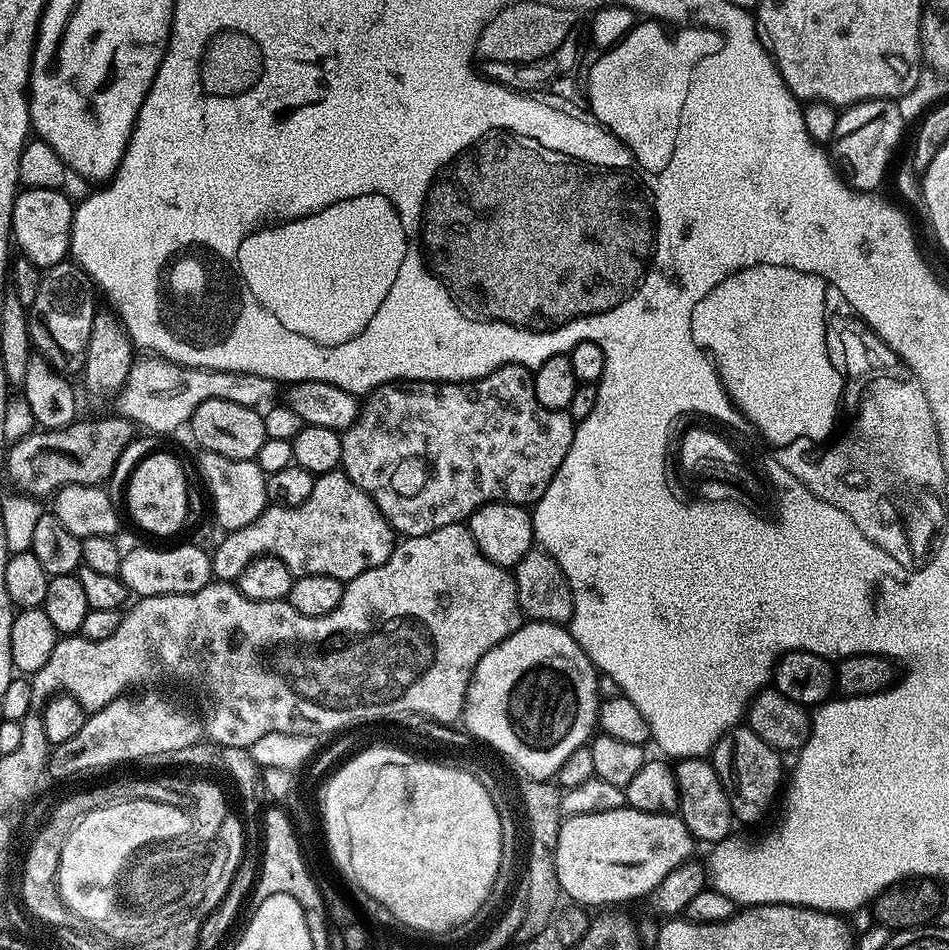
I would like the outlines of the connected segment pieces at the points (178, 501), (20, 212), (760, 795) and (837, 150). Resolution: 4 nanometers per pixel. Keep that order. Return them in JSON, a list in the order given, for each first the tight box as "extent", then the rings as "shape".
[{"extent":[128,452,189,536],"shape":[[[156,452],[146,457],[128,480],[128,512],[133,522],[152,536],[174,535],[180,527],[185,527],[188,518],[189,487],[183,466],[170,453]]]},{"extent":[11,187,74,270],"shape":[[[21,187],[14,198],[11,239],[20,247],[19,255],[41,270],[53,268],[70,256],[74,200],[66,193],[58,188]]]},{"extent":[710,726,784,824],"shape":[[[747,726],[731,728],[720,735],[720,740],[712,747],[710,759],[726,794],[730,798],[732,815],[737,821],[748,824],[756,820],[772,804],[776,791],[780,788],[780,779],[784,776],[784,764],[781,753],[771,748],[754,730]]]},{"extent":[830,100,904,193],"shape":[[[863,100],[845,108],[836,117],[830,156],[849,188],[875,193],[888,172],[888,163],[904,136],[904,116],[899,103],[890,100]]]}]

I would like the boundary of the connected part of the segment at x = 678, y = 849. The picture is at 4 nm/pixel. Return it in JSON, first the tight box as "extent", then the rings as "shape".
{"extent":[554,806,694,906],"shape":[[[627,806],[618,810],[606,810],[602,814],[582,814],[569,816],[561,823],[560,833],[554,851],[556,866],[555,883],[559,891],[569,896],[569,901],[580,906],[604,904],[600,906],[624,906],[627,900],[639,896],[651,897],[652,891],[680,864],[689,863],[694,845],[694,837],[679,815],[666,812],[643,812]]]}

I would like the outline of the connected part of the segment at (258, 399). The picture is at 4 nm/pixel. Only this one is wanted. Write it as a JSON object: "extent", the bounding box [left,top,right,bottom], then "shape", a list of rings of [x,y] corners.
{"extent":[118,358,277,432],"shape":[[[163,358],[137,359],[133,363],[128,380],[118,393],[119,415],[133,425],[141,424],[152,432],[176,432],[192,419],[194,410],[210,398],[222,398],[226,402],[238,402],[238,406],[250,406],[264,410],[277,399],[277,381],[262,378],[262,374],[227,372],[213,368],[188,368]]]}

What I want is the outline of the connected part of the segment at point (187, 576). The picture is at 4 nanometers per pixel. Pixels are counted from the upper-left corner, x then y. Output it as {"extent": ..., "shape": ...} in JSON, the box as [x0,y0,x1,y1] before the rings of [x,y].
{"extent":[120,544,213,596],"shape":[[[180,544],[177,548],[132,548],[124,552],[120,579],[128,587],[129,593],[141,596],[169,596],[170,594],[186,594],[202,590],[213,579],[212,557],[203,552],[196,544]]]}

